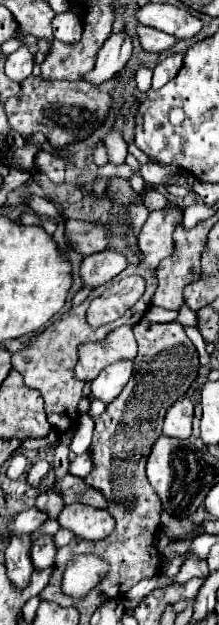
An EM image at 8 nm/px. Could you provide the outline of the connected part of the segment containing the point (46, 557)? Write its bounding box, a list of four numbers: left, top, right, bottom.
[30,536,56,570]

